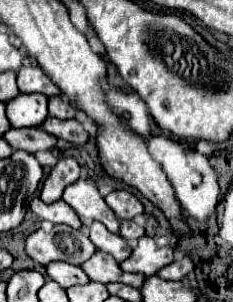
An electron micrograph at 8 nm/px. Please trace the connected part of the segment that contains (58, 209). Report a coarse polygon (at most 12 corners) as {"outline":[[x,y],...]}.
{"outline":[[40,197],[30,209],[40,221],[80,229],[78,215],[62,199],[46,205]]}

